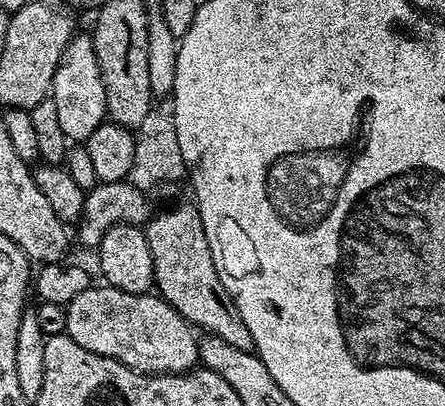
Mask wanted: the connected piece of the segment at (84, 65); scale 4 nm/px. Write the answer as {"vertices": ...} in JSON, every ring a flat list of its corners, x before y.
{"vertices":[[83,31,76,32,65,47,61,61,57,63,49,95,53,103,57,103,58,123,61,123,61,131,65,131,68,142,86,143,89,135,93,135,93,131,97,131,97,127,104,124,107,117,105,83,101,83,97,51,86,32,84,34]]}

